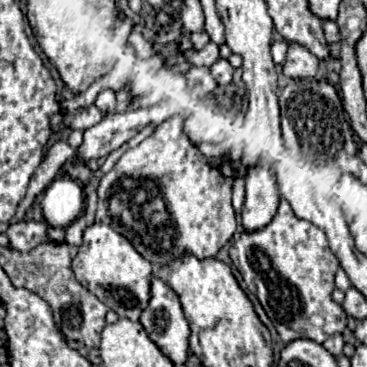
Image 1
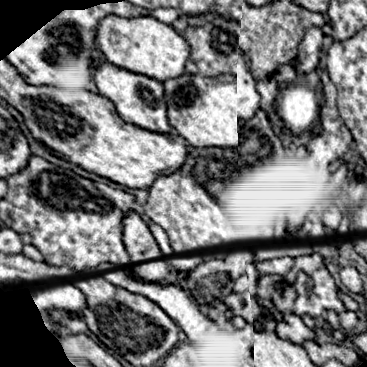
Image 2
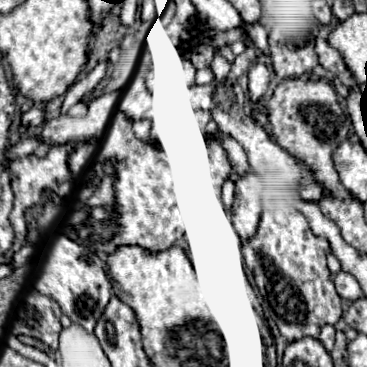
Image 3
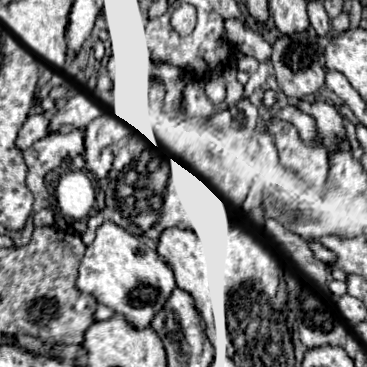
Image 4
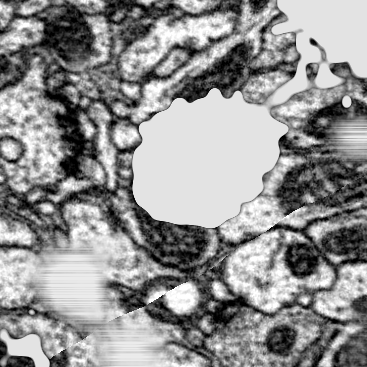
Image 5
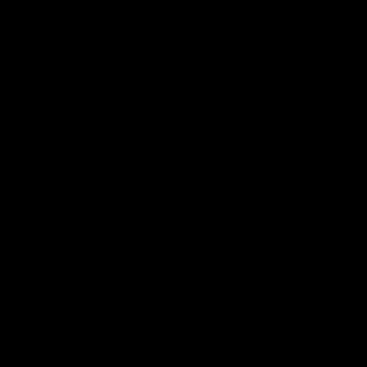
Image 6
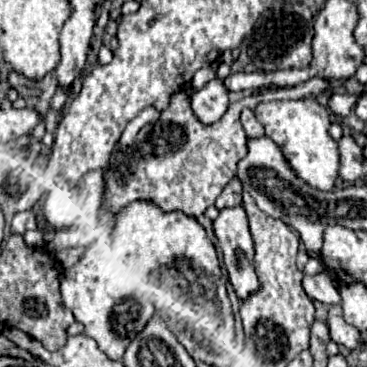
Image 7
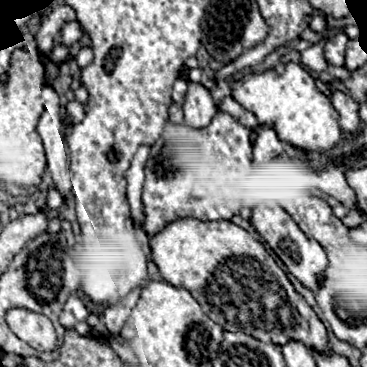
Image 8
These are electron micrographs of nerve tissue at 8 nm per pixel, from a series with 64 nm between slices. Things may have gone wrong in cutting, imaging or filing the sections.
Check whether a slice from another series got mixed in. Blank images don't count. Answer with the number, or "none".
none

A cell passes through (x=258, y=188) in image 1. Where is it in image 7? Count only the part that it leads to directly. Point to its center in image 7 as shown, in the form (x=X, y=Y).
(x=231, y=228)

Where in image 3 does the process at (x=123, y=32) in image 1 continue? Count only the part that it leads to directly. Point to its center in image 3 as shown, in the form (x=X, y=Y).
(x=96, y=76)

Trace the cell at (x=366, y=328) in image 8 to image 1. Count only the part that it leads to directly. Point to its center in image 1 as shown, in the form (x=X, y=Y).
(x=288, y=265)

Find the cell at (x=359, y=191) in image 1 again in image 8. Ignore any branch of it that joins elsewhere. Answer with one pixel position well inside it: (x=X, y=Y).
(x=291, y=102)

